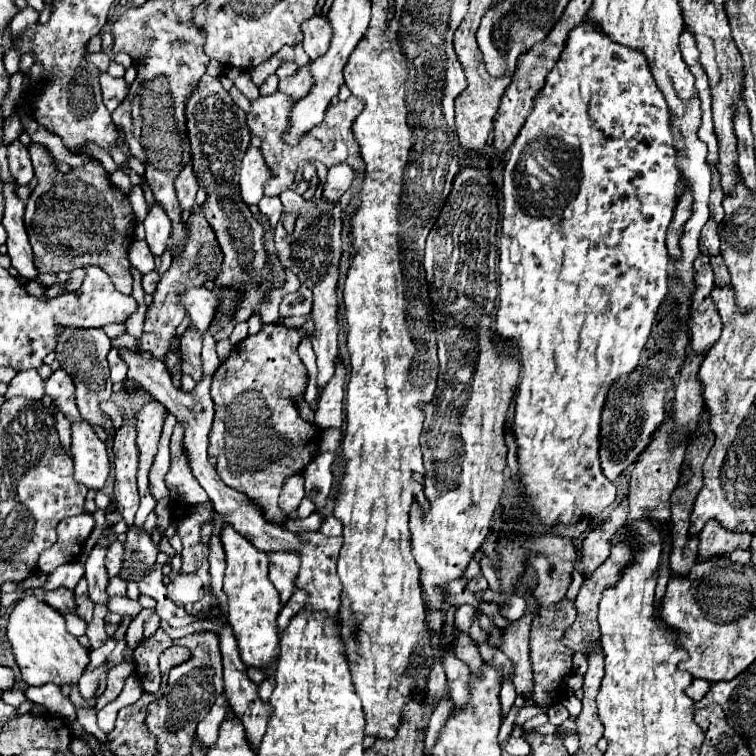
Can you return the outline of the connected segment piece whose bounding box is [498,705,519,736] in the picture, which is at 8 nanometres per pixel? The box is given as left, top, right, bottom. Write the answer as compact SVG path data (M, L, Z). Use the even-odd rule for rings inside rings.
M513 705L510 712L508 713L508 716L505 719L503 719L498 736L510 735L512 727L513 727L513 723L515 722L518 713L519 713L519 708Z

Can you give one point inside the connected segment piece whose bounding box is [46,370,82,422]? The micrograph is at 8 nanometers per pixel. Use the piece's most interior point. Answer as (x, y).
(59, 386)

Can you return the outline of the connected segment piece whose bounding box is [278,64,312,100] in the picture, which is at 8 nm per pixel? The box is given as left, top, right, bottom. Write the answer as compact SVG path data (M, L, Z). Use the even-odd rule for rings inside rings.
M308 64L304 68L300 68L298 74L278 82L278 92L284 92L284 94L292 96L294 100L300 100L302 96L306 96L310 92L310 88L312 88L312 76L310 76Z

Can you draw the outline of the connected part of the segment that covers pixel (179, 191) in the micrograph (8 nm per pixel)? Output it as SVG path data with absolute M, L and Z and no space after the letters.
M186 164L180 170L180 176L176 178L176 196L182 208L192 208L194 206L194 198L196 198L196 190L198 190L198 180L194 176L192 164Z

